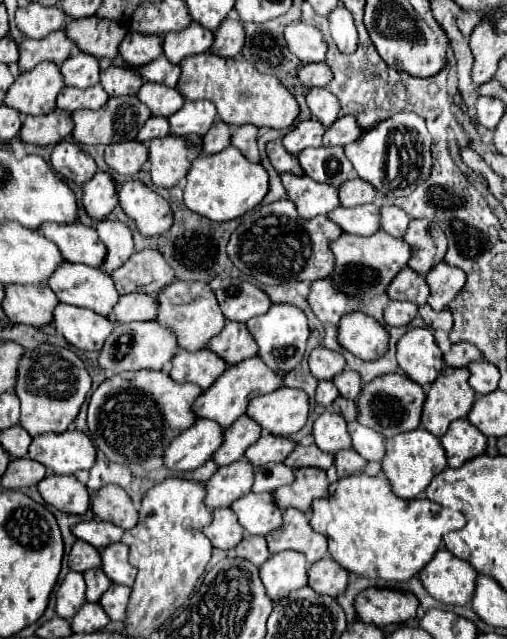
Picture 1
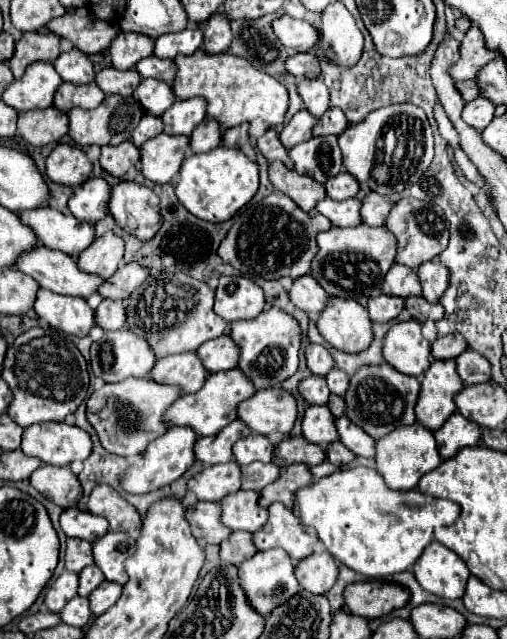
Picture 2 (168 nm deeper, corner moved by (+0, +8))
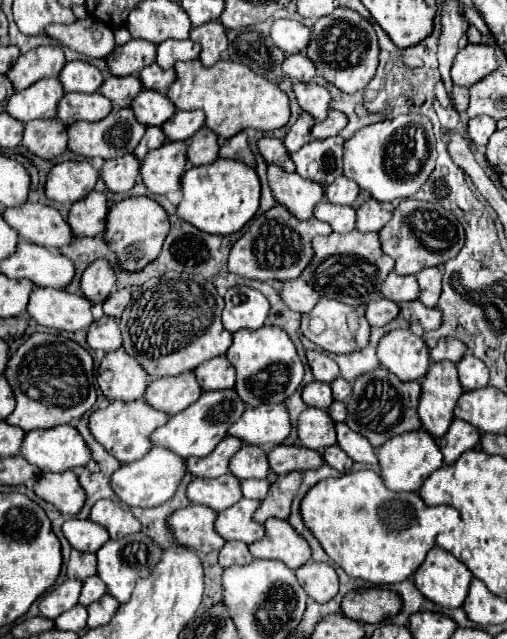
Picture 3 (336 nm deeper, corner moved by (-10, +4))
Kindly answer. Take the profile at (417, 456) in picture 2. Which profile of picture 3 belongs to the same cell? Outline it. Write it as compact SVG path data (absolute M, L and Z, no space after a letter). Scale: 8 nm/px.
M416 430L416 432L406 432L402 436L394 436L386 444L378 448L378 460L380 460L380 474L384 478L384 484L390 490L396 492L416 492L422 482L438 468L444 466L442 452L434 440L434 436L426 430Z

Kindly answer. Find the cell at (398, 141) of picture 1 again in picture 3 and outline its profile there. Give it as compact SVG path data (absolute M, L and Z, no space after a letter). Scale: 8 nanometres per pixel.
M400 114L358 130L344 142L344 176L380 202L414 196L436 166L436 138L432 122L422 114Z

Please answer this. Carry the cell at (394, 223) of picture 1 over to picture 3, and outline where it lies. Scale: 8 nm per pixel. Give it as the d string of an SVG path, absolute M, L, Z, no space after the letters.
M370 198L368 202L364 202L358 208L358 230L360 232L378 232L386 226L386 222L390 222L390 216L394 214L394 210L374 198Z

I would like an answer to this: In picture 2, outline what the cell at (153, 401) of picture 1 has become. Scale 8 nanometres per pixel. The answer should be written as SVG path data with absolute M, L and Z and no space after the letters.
M128 378L118 384L100 384L86 402L86 418L108 452L128 458L142 454L152 440L168 430L162 422L162 414L178 396L180 388L156 384L150 378Z

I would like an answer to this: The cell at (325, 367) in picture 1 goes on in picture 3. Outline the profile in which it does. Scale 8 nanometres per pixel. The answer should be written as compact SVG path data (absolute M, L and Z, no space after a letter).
M306 352L308 364L312 368L312 374L318 382L332 382L334 378L338 378L338 364L326 354L326 352Z

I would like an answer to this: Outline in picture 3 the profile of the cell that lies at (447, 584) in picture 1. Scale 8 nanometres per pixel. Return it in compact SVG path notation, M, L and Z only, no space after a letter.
M440 546L428 552L422 568L414 574L418 590L444 608L458 608L464 604L472 578L466 564Z

